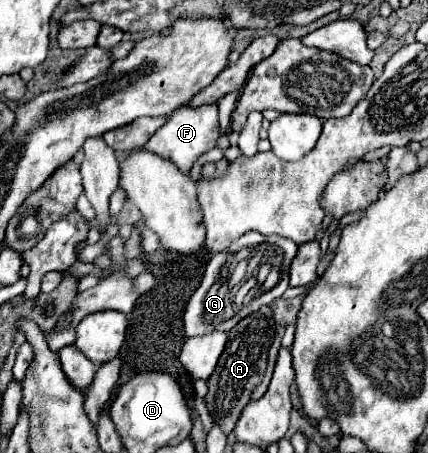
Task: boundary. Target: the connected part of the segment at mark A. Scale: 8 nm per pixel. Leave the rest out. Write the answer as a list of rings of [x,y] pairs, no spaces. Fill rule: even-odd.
[[[261,307],[259,311],[247,315],[227,333],[225,351],[221,353],[219,363],[207,381],[209,393],[205,397],[209,413],[215,419],[215,423],[223,429],[223,433],[233,431],[241,409],[249,403],[253,389],[261,383],[267,365],[267,351],[273,343],[273,337],[275,337],[275,321],[273,311],[269,307]]]

